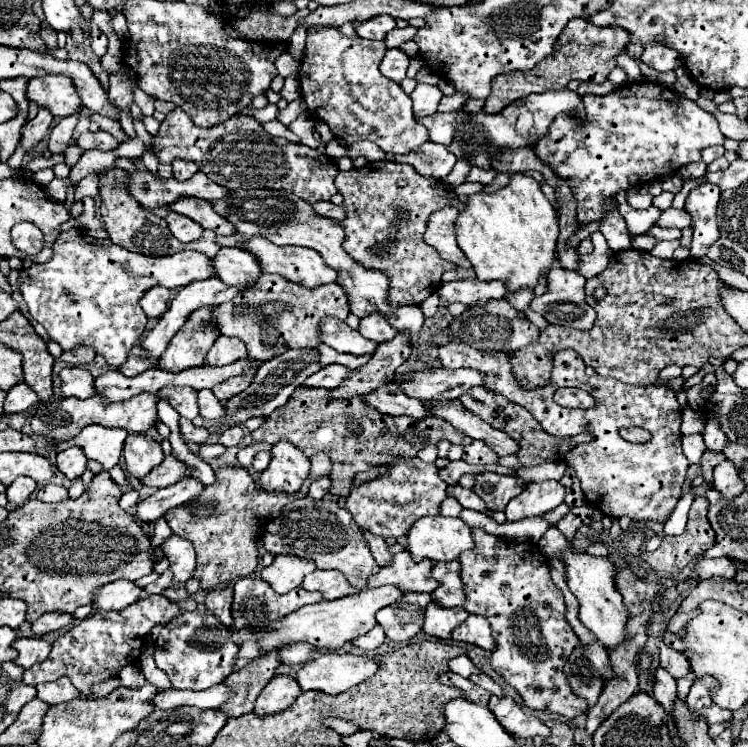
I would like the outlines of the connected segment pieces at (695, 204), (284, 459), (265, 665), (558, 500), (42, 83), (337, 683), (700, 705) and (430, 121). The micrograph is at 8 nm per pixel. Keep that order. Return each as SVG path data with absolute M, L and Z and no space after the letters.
M705 183L701 187L695 187L685 201L685 209L693 217L691 257L695 257L695 259L705 257L707 247L713 241L717 241L717 237L719 237L719 229L717 229L717 221L715 221L715 211L717 211L719 197L721 197L719 185Z
M279 441L271 449L271 463L259 473L261 489L273 493L297 493L311 469L309 457L289 441Z
M269 651L257 659L253 659L249 665L245 665L239 671L233 671L225 681L233 685L233 697L221 705L221 709L229 717L239 717L243 713L253 711L255 699L263 691L263 685L269 683L269 679L275 675L275 669L281 665L279 651Z
M559 481L529 483L521 495L509 501L505 507L507 521L525 517L539 517L565 501L565 487Z
M45 75L29 79L27 97L47 107L55 117L67 117L83 109L81 97L67 75Z
M321 653L317 659L303 663L295 679L303 691L315 689L337 695L375 673L371 657L355 657L347 653Z
M705 675L701 679L695 679L691 685L691 691L687 695L687 705L693 709L693 713L703 715L709 723L723 723L731 719L729 709L721 709L713 701L713 693L717 693L717 679L713 675Z
M459 111L453 113L433 113L425 119L421 119L421 125L429 129L429 139L433 143L449 145L455 137L455 127L457 127L457 115Z

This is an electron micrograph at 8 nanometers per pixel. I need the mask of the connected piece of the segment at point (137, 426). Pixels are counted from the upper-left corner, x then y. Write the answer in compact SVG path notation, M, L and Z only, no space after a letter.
M139 393L137 397L131 397L129 401L113 401L105 403L101 395L95 395L91 399L79 399L79 397L65 397L55 401L39 401L35 403L35 415L31 417L31 429L35 435L43 435L53 441L69 441L71 437L79 435L83 427L87 425L103 425L103 427L121 427L129 433L145 433L149 427L157 421L157 397L153 393Z

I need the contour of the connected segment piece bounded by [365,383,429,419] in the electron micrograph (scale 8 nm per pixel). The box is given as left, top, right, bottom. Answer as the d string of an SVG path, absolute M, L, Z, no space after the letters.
M389 383L385 387L379 387L377 391L365 395L365 401L369 405L373 405L377 411L385 413L385 415L409 415L413 419L425 419L429 413L423 407L423 403L419 399L413 399L405 393L401 393L401 385L397 383Z

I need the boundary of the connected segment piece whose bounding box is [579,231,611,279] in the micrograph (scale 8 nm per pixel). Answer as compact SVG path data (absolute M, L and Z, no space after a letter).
M594 232L591 240L594 246L593 253L579 257L579 273L587 279L591 279L605 270L611 258L611 250L601 232Z

